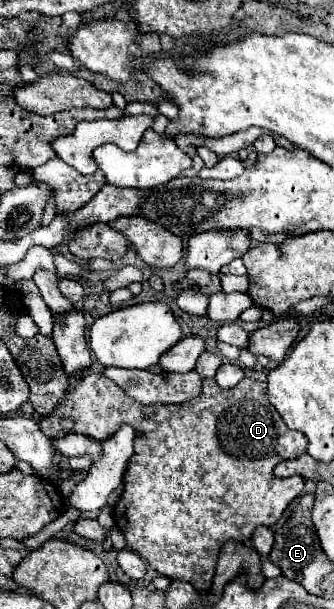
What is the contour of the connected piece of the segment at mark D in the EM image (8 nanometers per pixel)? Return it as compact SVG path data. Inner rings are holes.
M82 372L82 378L74 382L74 390L66 392L58 406L40 422L48 438L64 436L64 432L60 432L60 416L72 416L76 420L76 434L100 442L110 438L123 424L138 432L134 438L134 454L124 476L124 492L114 506L116 526L124 534L128 548L140 554L152 570L170 580L190 582L200 592L210 590L218 554L226 540L246 542L256 526L276 524L286 506L304 490L304 478L276 478L272 474L278 462L304 454L308 438L282 422L280 414L266 398L266 382L244 378L238 386L224 390L214 378L206 378L202 396L196 400L144 406L130 400L130 396L106 376Z

